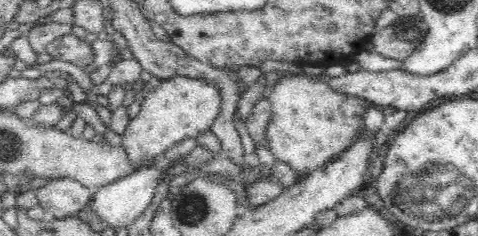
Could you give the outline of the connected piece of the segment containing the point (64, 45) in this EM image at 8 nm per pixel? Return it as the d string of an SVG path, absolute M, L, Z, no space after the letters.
M74 34L55 38L47 52L59 60L72 62L80 67L90 64L95 59L95 52L89 41L81 40Z

